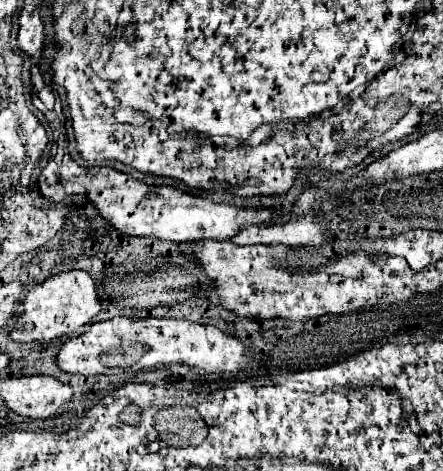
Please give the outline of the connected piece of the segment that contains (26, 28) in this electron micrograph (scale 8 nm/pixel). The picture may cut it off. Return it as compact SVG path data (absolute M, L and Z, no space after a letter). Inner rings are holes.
M30 16L20 20L20 32L18 32L18 46L20 50L32 54L32 60L40 60L42 48L44 48L44 22L40 16ZM24 22L24 26L22 26Z

